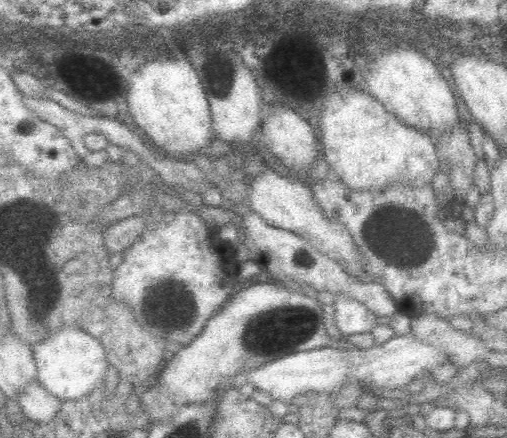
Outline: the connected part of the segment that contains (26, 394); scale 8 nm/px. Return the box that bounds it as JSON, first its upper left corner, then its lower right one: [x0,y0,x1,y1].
[18,382,61,422]

